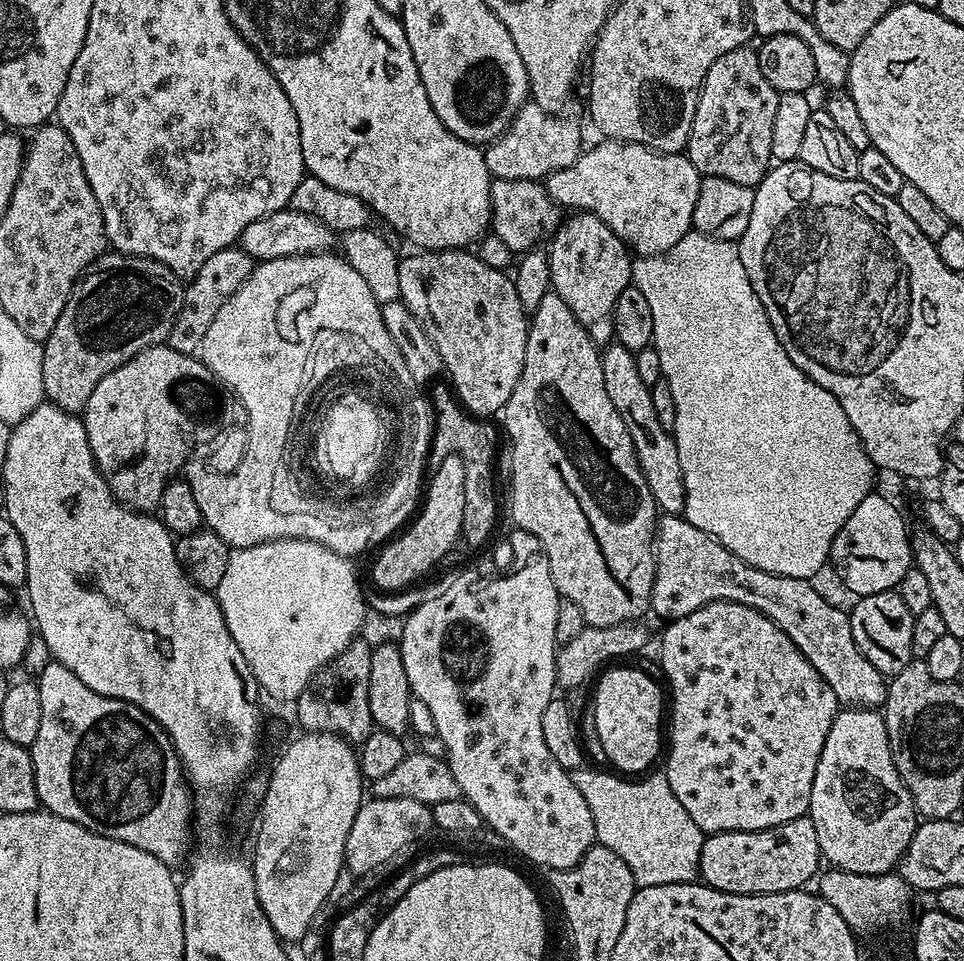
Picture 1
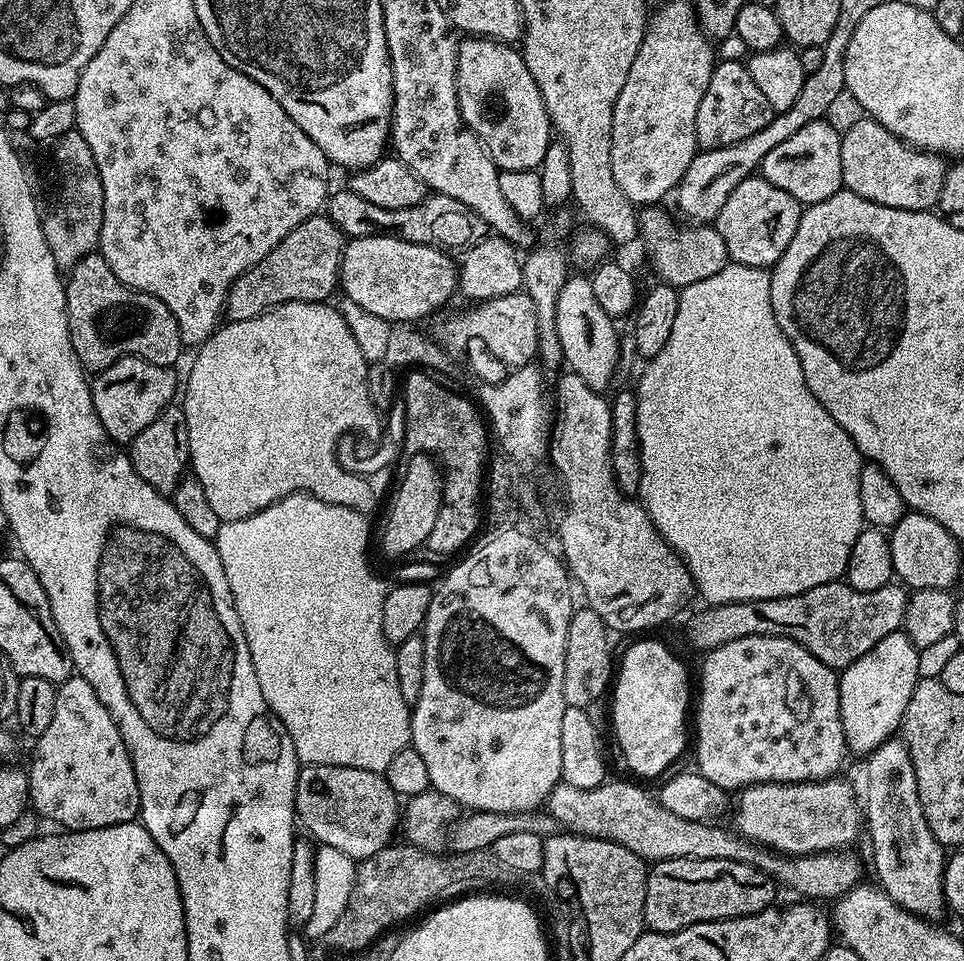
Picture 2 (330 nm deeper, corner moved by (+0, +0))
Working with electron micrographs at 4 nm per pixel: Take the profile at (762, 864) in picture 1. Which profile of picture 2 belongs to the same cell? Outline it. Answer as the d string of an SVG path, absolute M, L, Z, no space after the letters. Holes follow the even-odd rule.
M674 858L657 860L649 867L644 903L644 923L654 932L677 932L698 922L729 920L739 916L753 916L773 907L777 881L754 866L742 862L726 862L722 858Z

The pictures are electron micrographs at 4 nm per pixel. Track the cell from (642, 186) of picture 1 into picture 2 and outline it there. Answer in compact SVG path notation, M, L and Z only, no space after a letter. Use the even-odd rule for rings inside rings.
M648 206L639 213L638 236L641 241L644 239L644 248L652 255L652 268L663 283L679 290L694 282L702 282L702 278L710 278L710 274L718 274L718 270L730 263L726 242L722 242L722 234L718 234L715 226L679 228L672 221L673 213L662 209L660 206Z

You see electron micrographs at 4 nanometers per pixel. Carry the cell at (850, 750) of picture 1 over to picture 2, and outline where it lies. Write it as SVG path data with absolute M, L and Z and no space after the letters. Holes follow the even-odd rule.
M904 631L886 634L874 650L862 654L850 666L842 669L840 682L840 713L842 730L848 743L848 752L857 752L866 758L882 742L893 739L904 723L906 706L914 686L920 681L918 674L918 649Z

